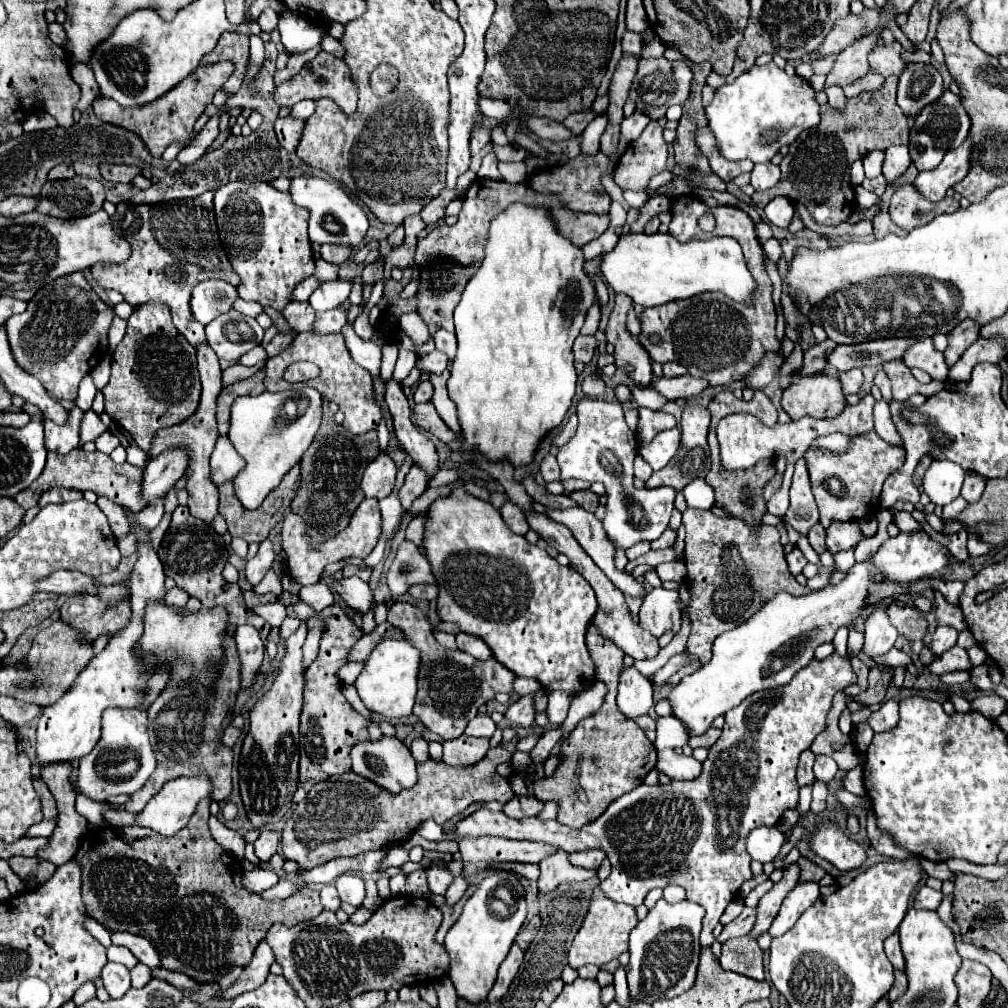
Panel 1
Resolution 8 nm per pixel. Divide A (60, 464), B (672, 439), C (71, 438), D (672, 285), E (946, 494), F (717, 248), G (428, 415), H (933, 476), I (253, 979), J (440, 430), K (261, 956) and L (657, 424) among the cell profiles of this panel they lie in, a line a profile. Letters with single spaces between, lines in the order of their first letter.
A
B
C
D F
E H
G J
I K
L

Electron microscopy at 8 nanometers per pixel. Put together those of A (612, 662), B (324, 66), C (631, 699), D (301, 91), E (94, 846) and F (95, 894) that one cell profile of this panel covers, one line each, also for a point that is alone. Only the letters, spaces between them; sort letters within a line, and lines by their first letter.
A
B D
C
E F

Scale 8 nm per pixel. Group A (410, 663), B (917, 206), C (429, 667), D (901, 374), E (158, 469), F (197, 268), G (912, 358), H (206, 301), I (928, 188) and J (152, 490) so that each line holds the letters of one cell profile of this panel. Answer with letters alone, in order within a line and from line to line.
A
B
C
D
E J
F
G
H
I

